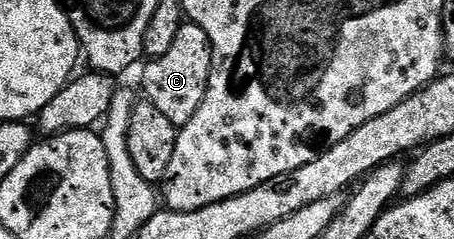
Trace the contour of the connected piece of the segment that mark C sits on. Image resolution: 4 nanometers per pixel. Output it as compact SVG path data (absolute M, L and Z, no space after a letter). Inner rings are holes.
M185 21L182 22L179 33L175 33L175 42L171 49L167 49L163 57L146 62L145 72L141 75L144 98L179 129L185 127L187 121L195 117L199 105L203 105L203 97L209 88L212 56L213 46L207 33L203 33L199 25Z

